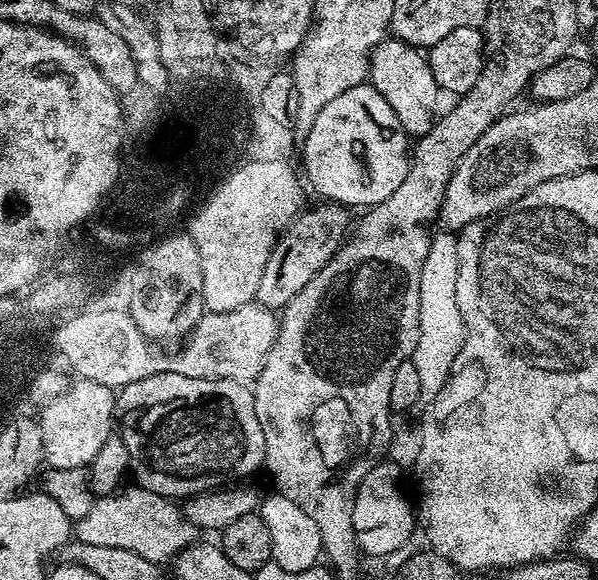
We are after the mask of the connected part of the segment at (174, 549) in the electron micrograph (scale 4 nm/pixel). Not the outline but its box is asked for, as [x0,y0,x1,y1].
[73,485,197,564]

